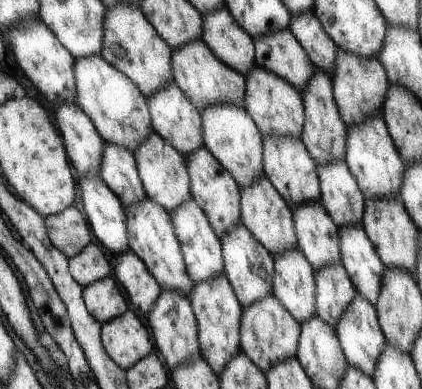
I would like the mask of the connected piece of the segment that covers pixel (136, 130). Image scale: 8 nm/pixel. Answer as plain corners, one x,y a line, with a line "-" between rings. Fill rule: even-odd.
101,55
76,59
77,103
96,124
104,141
117,144
134,152
153,132
152,112
144,92
133,80
113,67

